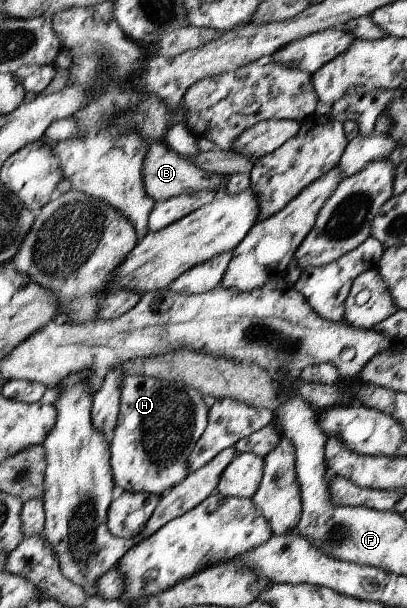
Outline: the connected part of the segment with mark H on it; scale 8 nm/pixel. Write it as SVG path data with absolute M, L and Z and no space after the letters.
M144 375L125 376L117 424L110 440L115 486L133 493L163 496L189 475L187 459L207 428L208 409L197 389Z

